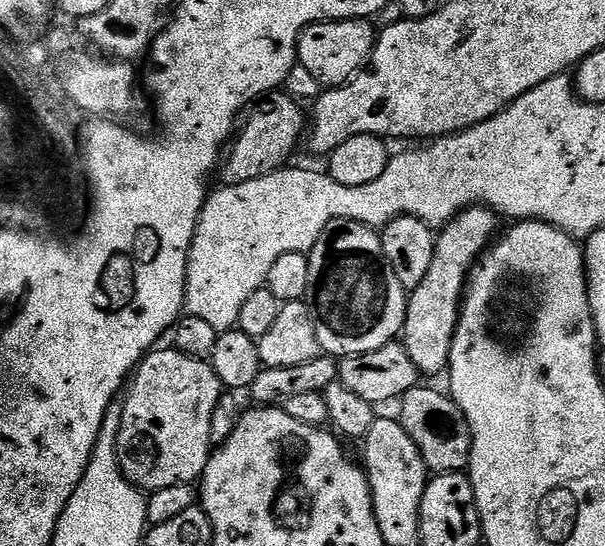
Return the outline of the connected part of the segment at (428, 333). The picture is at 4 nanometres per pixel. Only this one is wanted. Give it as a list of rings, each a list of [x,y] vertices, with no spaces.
[[[475,206],[461,212],[437,233],[432,266],[428,266],[424,282],[412,289],[406,301],[406,327],[400,337],[408,356],[423,377],[438,376],[441,372],[443,375],[450,367],[454,331],[462,311],[462,297],[470,271],[495,239],[499,231],[497,219],[499,217],[491,209]]]

